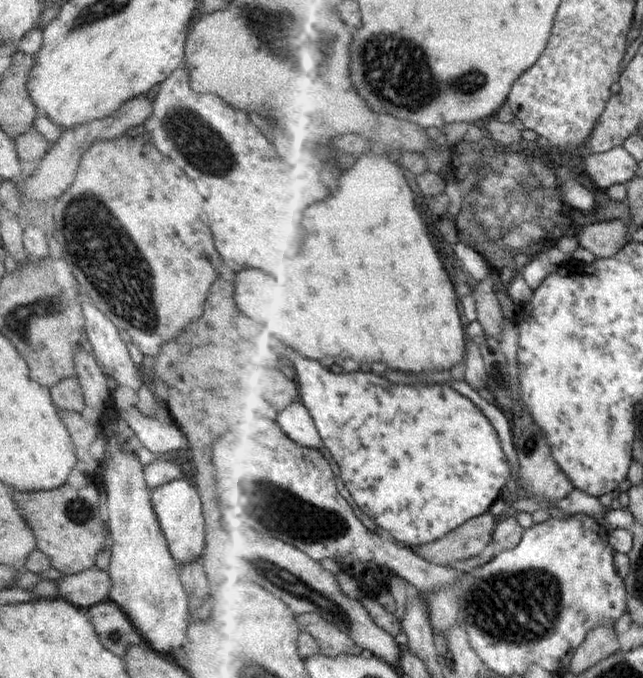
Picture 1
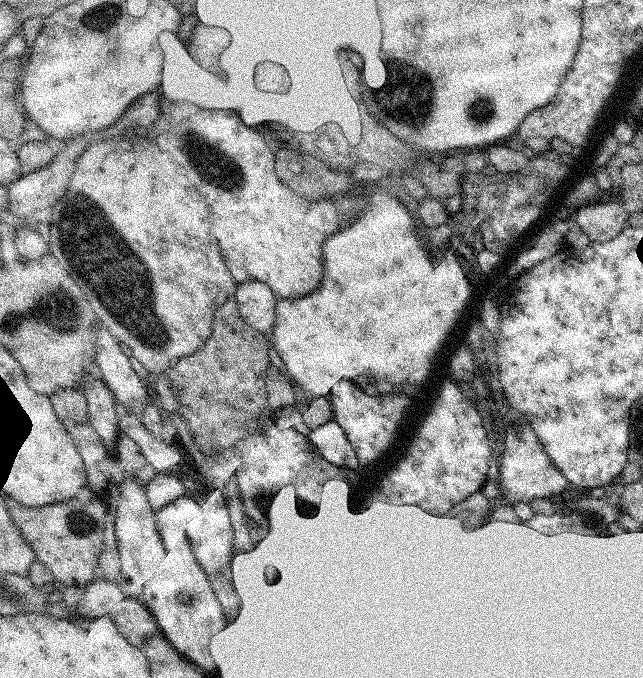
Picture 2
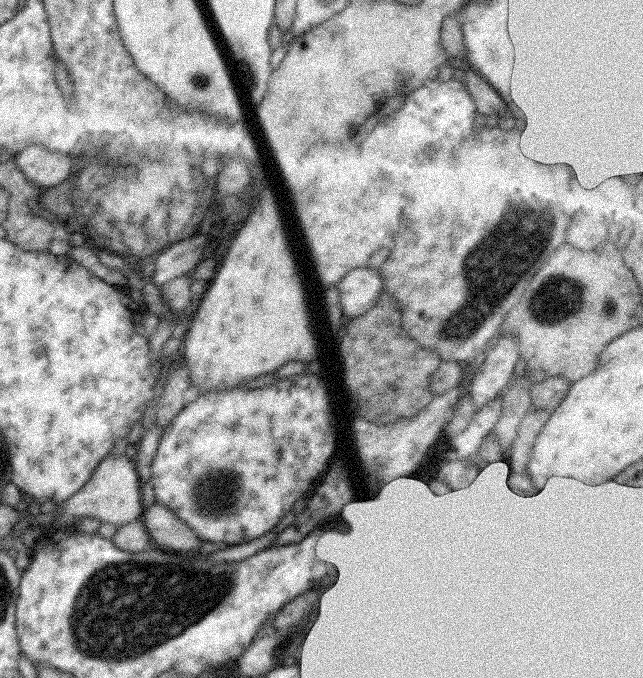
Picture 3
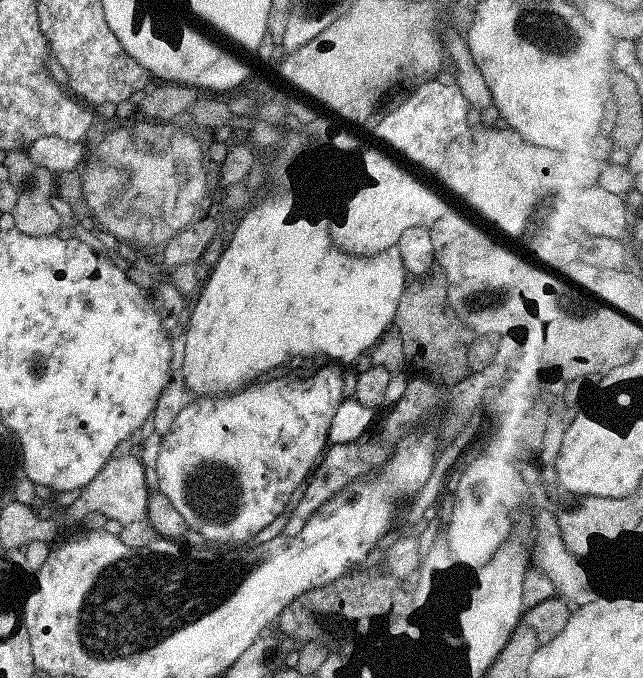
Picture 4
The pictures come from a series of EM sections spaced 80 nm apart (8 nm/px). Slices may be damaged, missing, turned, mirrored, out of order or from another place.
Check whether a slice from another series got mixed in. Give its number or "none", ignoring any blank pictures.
none

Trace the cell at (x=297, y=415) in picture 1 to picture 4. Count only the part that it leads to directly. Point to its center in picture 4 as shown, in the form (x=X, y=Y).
(x=347, y=422)

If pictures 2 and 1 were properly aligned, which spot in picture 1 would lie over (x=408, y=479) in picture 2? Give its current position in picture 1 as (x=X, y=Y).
(x=425, y=499)

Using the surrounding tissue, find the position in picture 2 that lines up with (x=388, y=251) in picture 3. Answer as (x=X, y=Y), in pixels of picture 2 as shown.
(x=227, y=265)

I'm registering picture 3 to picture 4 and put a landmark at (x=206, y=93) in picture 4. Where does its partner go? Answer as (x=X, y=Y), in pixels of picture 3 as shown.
(x=222, y=119)

